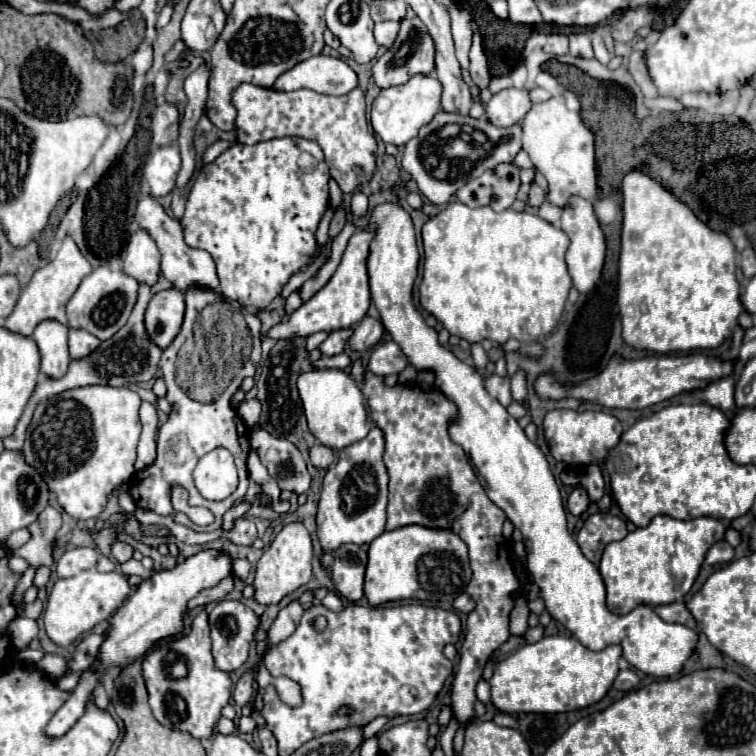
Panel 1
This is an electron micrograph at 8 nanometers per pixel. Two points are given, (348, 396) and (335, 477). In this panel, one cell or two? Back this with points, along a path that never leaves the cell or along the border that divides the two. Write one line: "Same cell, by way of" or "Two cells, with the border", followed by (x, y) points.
Two cells, with the border (336, 452), (363, 440), (374, 426)

